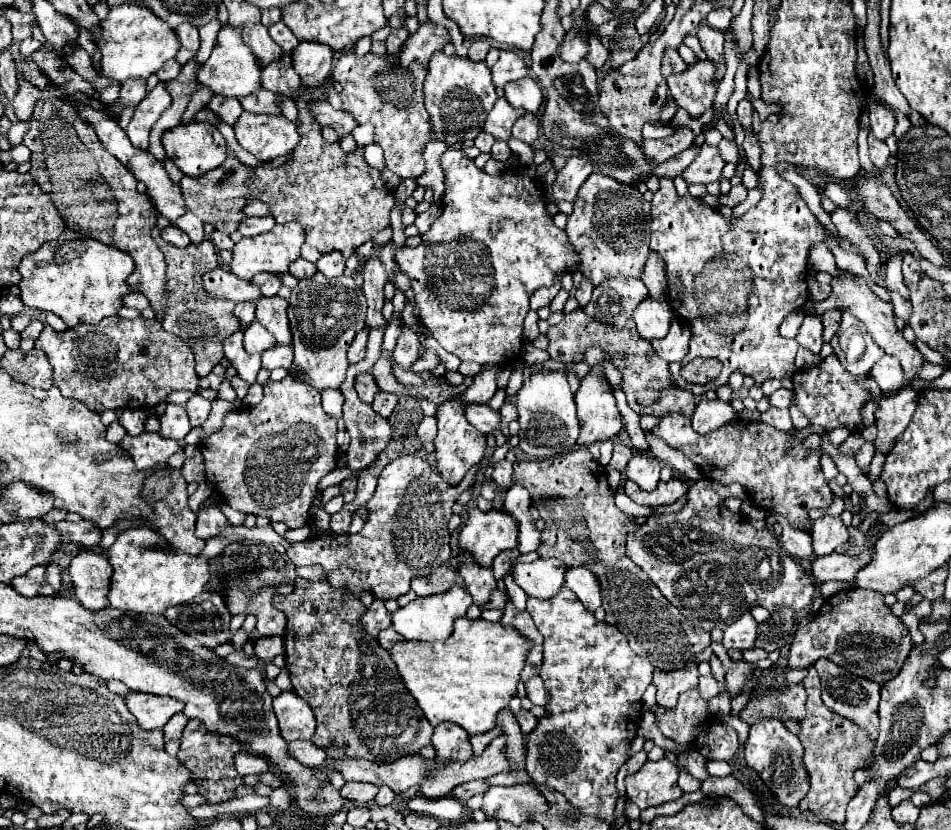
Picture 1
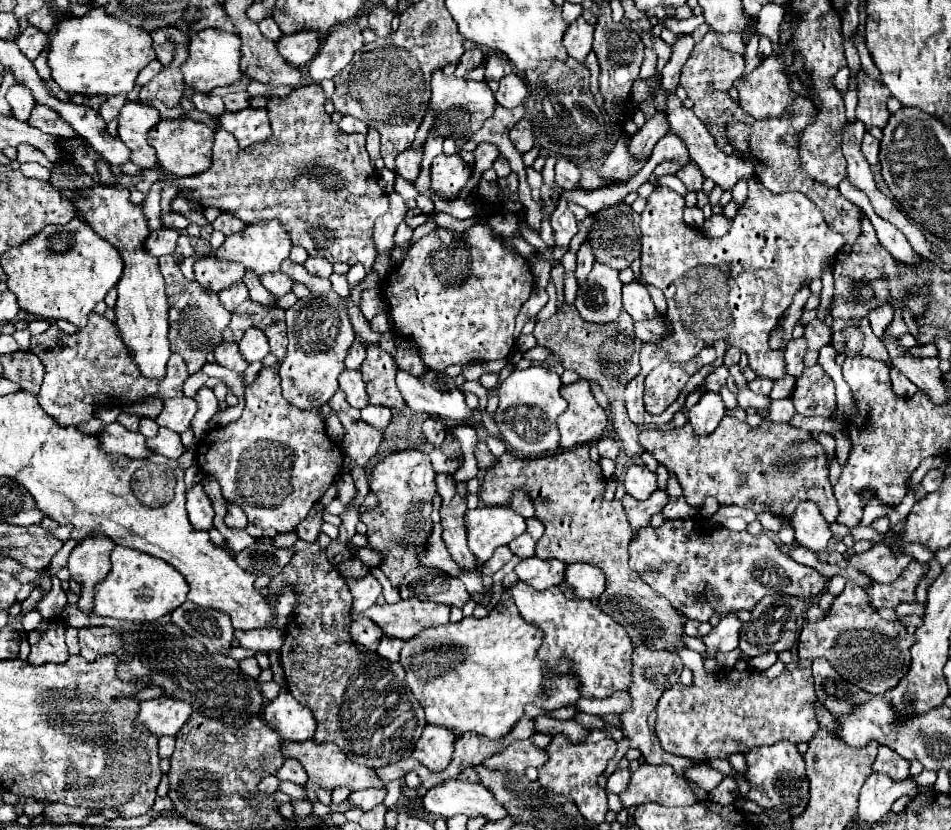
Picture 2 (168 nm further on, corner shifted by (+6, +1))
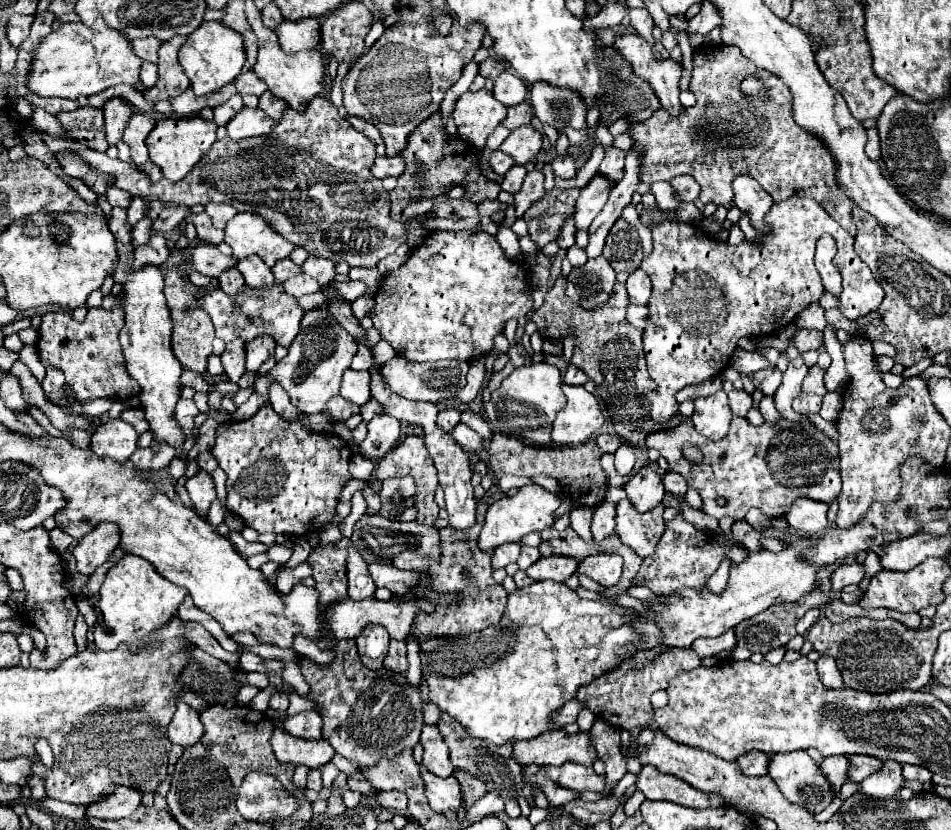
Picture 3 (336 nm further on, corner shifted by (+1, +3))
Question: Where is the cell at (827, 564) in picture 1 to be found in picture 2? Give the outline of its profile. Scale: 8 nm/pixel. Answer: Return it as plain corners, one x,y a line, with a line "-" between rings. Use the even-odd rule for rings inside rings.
875,543
869,551
861,555
851,555
847,565
865,571
871,579
879,583
893,583
901,571
909,565
913,557
907,553
893,555
893,551
885,543

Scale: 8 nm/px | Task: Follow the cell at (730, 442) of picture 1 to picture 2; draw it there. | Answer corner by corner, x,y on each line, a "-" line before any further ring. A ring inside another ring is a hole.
725,417
719,423
719,427
707,437
695,435
689,423
685,423
683,427
671,431
647,429
639,435
639,441
645,447
645,451
649,451
659,463
663,463
675,473
677,481
683,487
685,501
695,509
703,507
705,497
715,497
719,505
745,507
749,503
759,503
773,515
789,517
793,515
797,503
813,501
819,505
827,523
833,523
837,517
837,501
833,495
833,487
829,483
829,465
827,465
825,449
809,433
797,431
787,423
761,423
759,429
751,429
745,421
739,421
735,417

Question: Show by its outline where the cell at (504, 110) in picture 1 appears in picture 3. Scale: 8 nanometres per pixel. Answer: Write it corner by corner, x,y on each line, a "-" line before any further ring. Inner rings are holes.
524,101
520,105
514,105
514,107
508,107
508,115
506,119
502,121
502,127
508,127
508,129
516,129
520,125
530,125
532,121
532,107

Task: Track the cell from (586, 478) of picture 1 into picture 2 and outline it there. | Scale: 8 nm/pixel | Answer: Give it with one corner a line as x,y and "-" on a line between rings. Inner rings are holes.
577,447
573,451
563,451
563,453
535,457
535,459
519,459
511,453
503,453
501,457
495,459
493,467
483,475
479,497
483,499
485,505
507,505
511,499
511,491
517,485
521,485
531,495
531,499
535,503
535,517
545,525
545,533
537,541
535,555
541,559
561,559
565,563
585,561
589,565
601,567
607,577
607,587
605,587
605,593
599,597
599,607
607,615
611,615
617,623
625,625
635,647
645,643
647,647
665,649
665,651
675,653
683,647
681,615
673,607
669,607
669,603
665,599
661,599
661,595
657,595
647,583
643,583
635,571
631,571
631,567
627,563
629,561
627,547
633,539
633,533
629,531
629,521
625,519
623,505
621,503
607,503
603,499
605,483
607,481
601,473
599,463
589,459
589,447

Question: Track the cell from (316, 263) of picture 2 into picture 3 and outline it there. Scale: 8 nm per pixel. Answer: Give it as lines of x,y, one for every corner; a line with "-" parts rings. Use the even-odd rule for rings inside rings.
310,255
304,265
302,265
302,271
310,277
314,277
320,285
330,285
336,271
334,271
334,261
330,259
322,259
322,257
314,257

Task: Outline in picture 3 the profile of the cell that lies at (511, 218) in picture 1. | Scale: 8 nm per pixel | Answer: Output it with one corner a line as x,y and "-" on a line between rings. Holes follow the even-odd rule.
432,231
418,247
412,249
410,259
396,271
390,271
376,293
376,305
368,313
374,327
382,333
394,351
410,361
476,361
484,357
494,339
504,331
508,319
524,317
532,309
532,295
526,287
528,267
510,261
494,235
474,231

